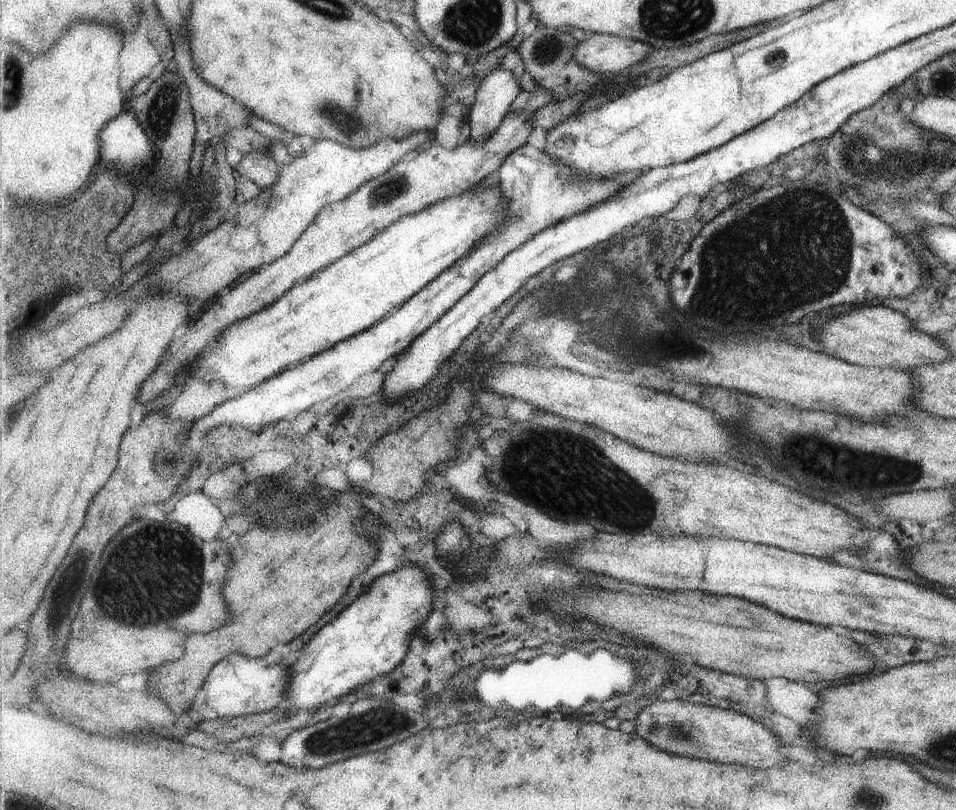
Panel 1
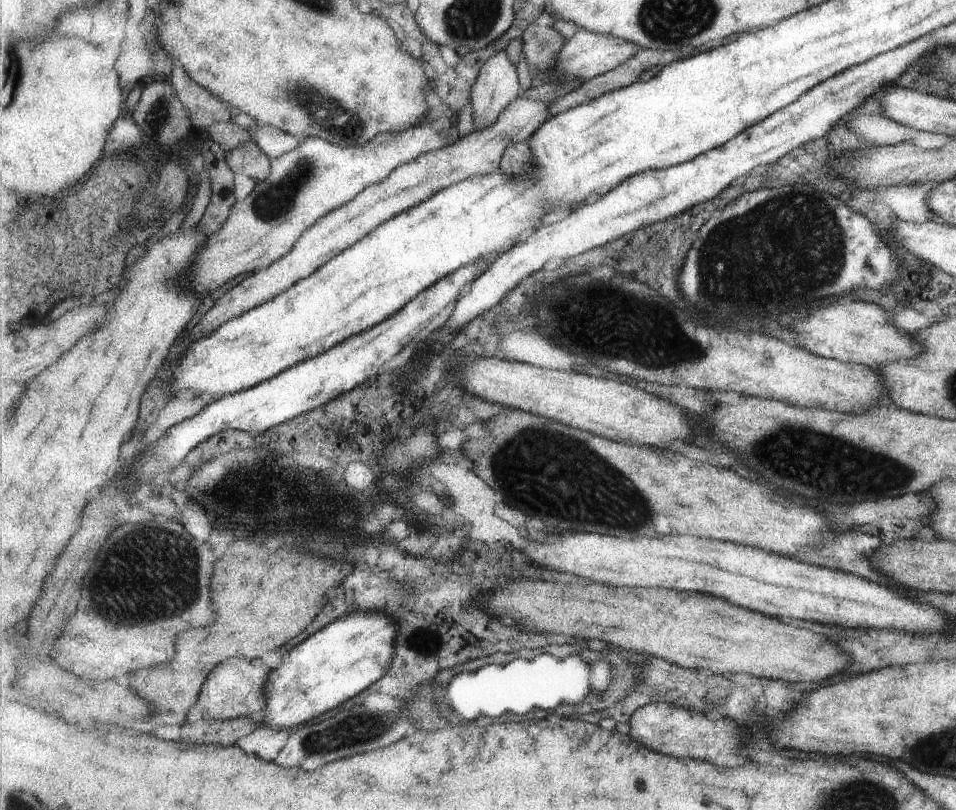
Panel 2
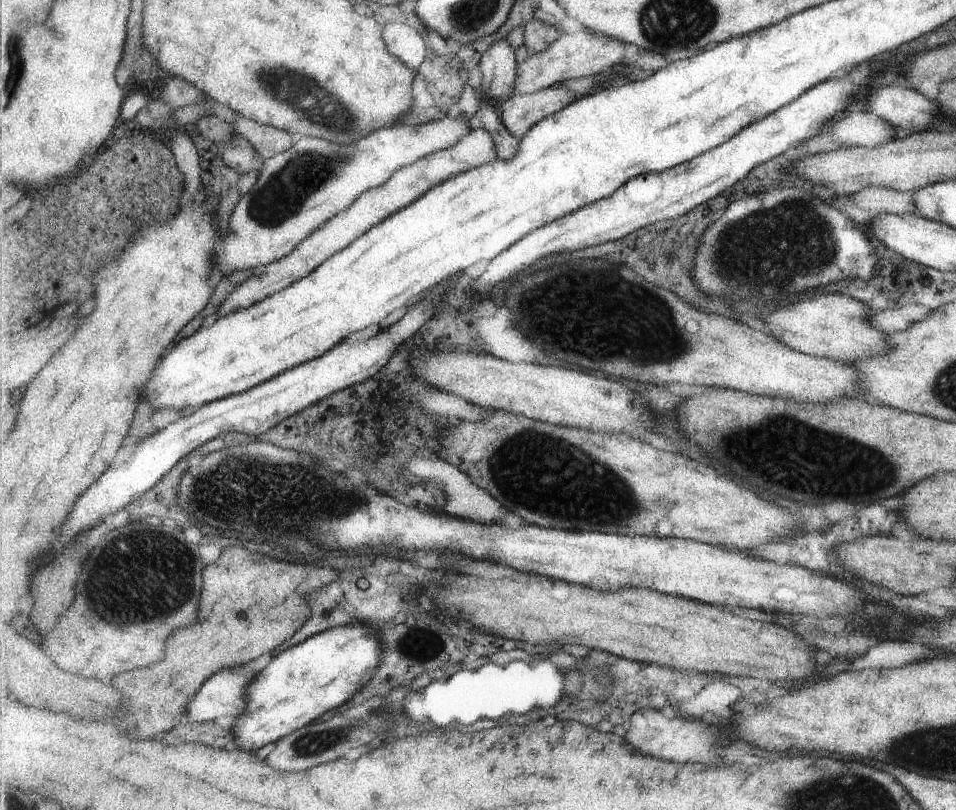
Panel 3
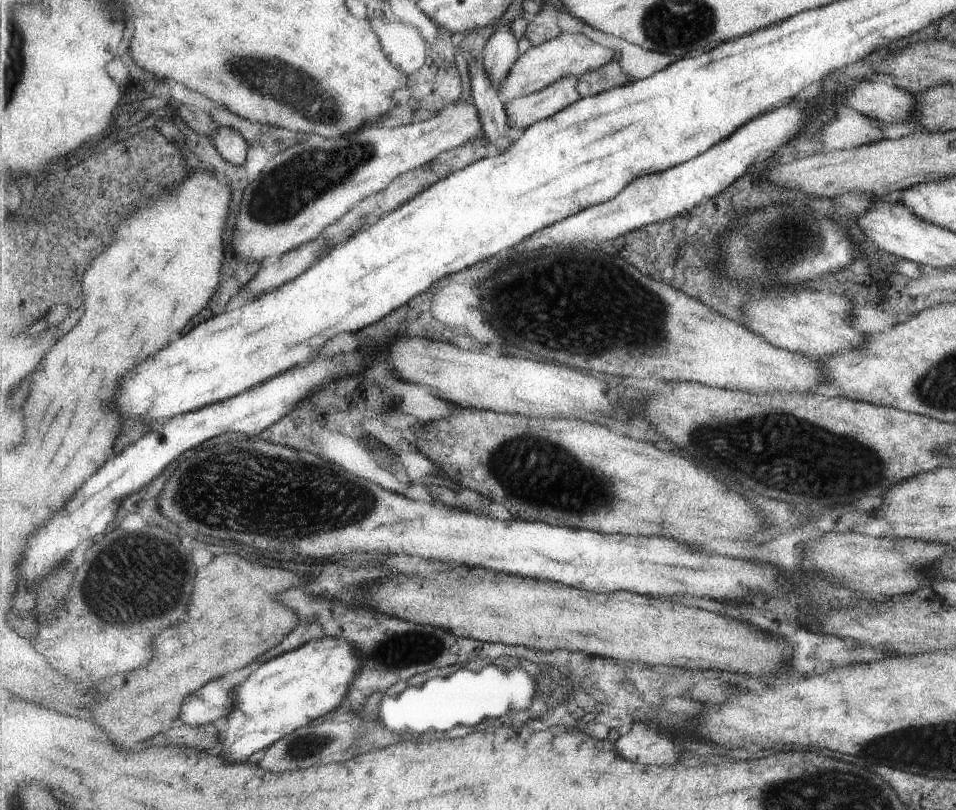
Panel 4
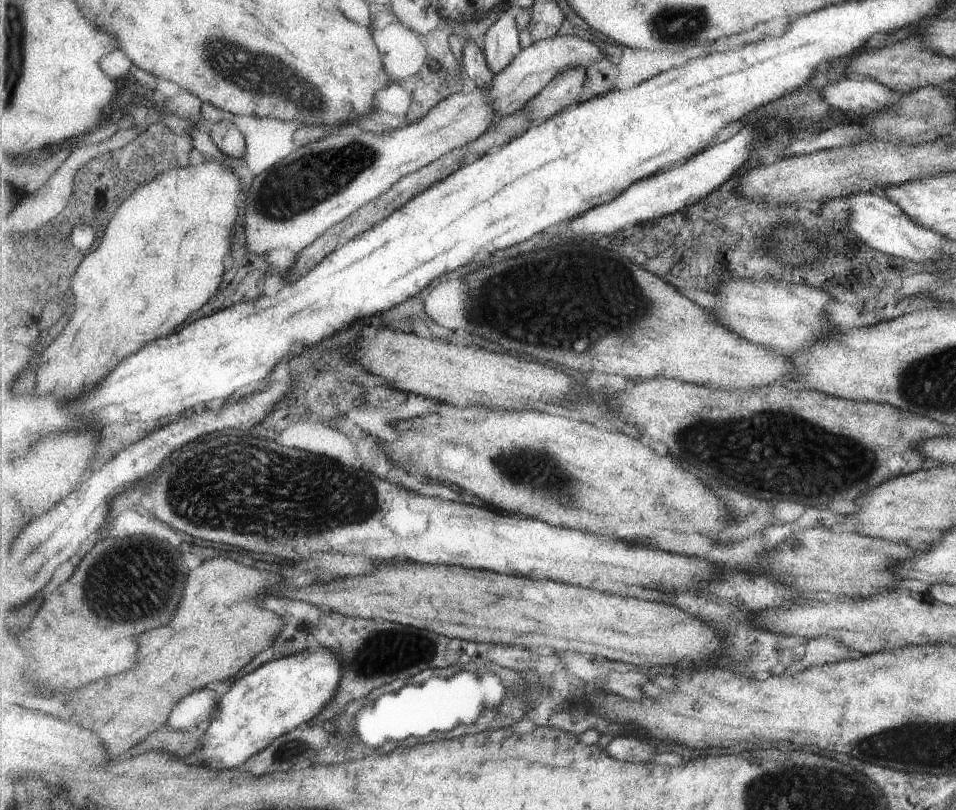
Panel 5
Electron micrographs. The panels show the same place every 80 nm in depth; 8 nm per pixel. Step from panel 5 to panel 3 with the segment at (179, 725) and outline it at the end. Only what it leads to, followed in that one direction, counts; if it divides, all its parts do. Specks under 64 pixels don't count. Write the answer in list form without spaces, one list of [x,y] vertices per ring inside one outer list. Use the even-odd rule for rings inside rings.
[[[239,665],[219,669],[205,681],[189,705],[189,721],[212,722],[220,716],[242,715],[248,707],[248,686],[257,674],[243,672]]]

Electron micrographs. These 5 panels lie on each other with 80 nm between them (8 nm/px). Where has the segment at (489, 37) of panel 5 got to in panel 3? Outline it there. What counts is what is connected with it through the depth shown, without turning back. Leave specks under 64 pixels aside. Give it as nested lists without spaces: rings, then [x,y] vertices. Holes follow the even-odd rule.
[[[507,38],[495,41],[479,61],[482,71],[481,85],[475,91],[477,98],[486,97],[492,106],[503,106],[511,98],[517,80],[518,66],[515,50]]]

